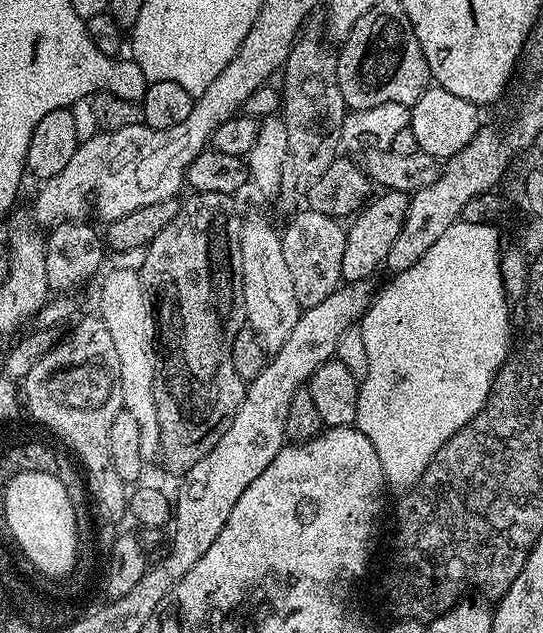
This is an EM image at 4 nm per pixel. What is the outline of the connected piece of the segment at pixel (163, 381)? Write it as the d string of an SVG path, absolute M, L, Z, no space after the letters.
M199 193L190 198L186 205L182 204L178 208L175 219L171 219L171 223L167 223L167 227L163 227L163 231L159 231L159 235L155 235L153 242L148 245L146 258L140 270L141 281L145 284L157 318L159 364L155 375L155 407L159 411L160 460L165 461L166 467L171 472L177 473L176 475L183 475L188 469L195 467L195 463L199 463L199 459L203 459L203 455L207 455L207 451L211 451L211 447L215 447L215 443L223 439L227 427L231 427L231 419L235 419L235 411L239 411L239 403L243 403L246 387L246 382L241 380L239 371L235 371L235 363L231 359L235 335L239 335L239 331L247 325L243 303L243 255L239 243L242 214L237 213L236 207L233 206L234 198L227 193Z

